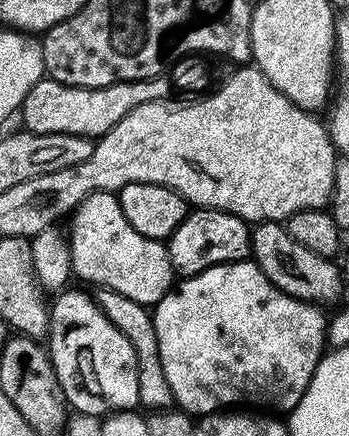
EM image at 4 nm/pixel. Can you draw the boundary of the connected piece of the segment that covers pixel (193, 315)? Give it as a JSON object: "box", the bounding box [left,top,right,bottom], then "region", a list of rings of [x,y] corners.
{"box":[151,259,327,418],"region":[[[252,259],[241,260],[237,264],[220,264],[211,266],[194,276],[184,277],[176,286],[170,288],[168,294],[155,305],[151,315],[155,326],[155,338],[159,338],[159,358],[163,361],[163,375],[171,385],[171,394],[175,394],[177,408],[182,412],[188,412],[194,418],[210,416],[220,413],[222,410],[232,409],[232,404],[250,404],[250,409],[270,408],[273,414],[288,414],[293,407],[303,398],[307,386],[317,369],[317,363],[327,348],[327,316],[318,305],[310,304],[307,300],[296,300],[287,294],[283,294],[271,283],[259,270]]]}

